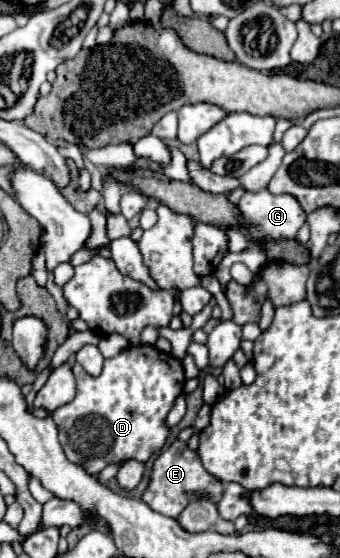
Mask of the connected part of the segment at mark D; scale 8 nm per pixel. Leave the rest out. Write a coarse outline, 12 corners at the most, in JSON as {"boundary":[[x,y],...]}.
{"boundary":[[132,345],[52,413],[96,475],[148,461],[184,387],[176,357]]}

